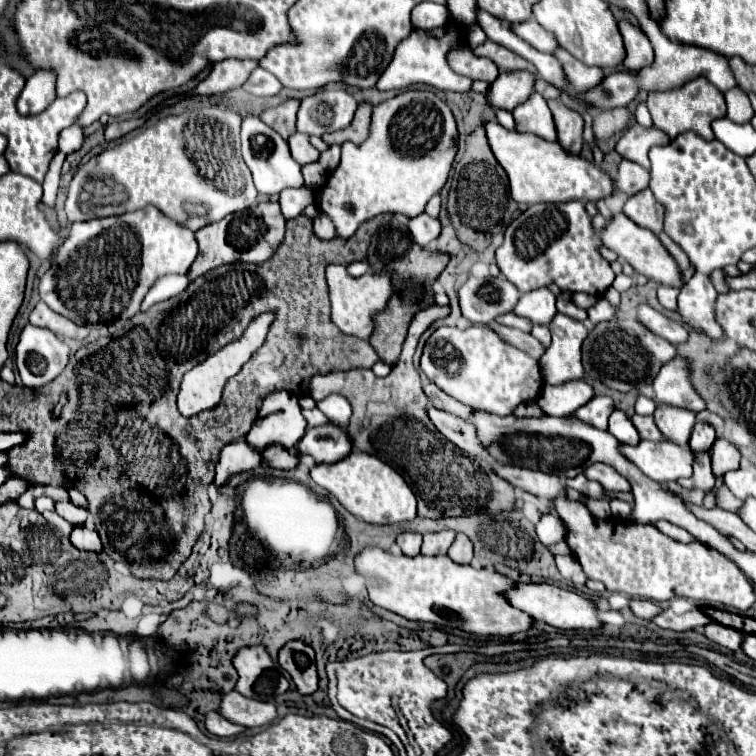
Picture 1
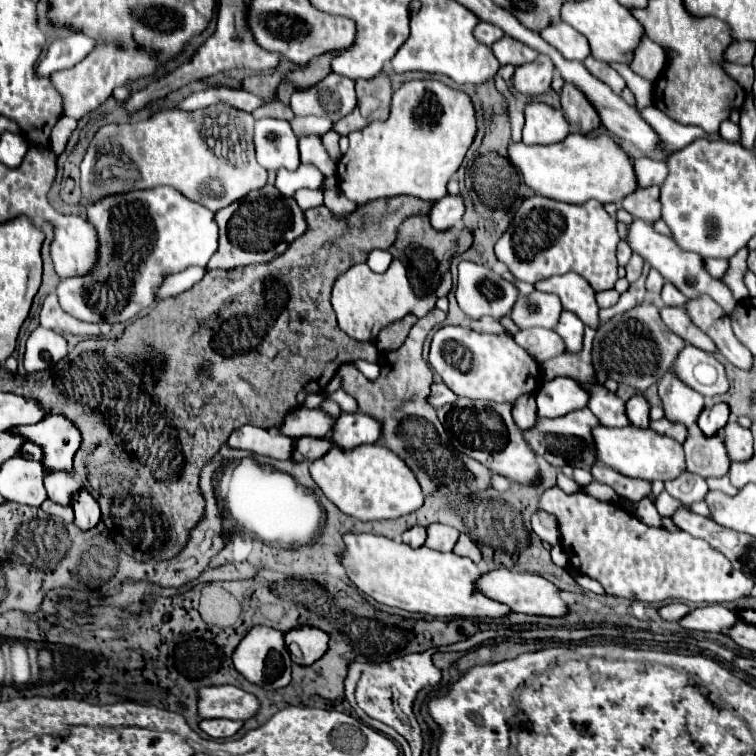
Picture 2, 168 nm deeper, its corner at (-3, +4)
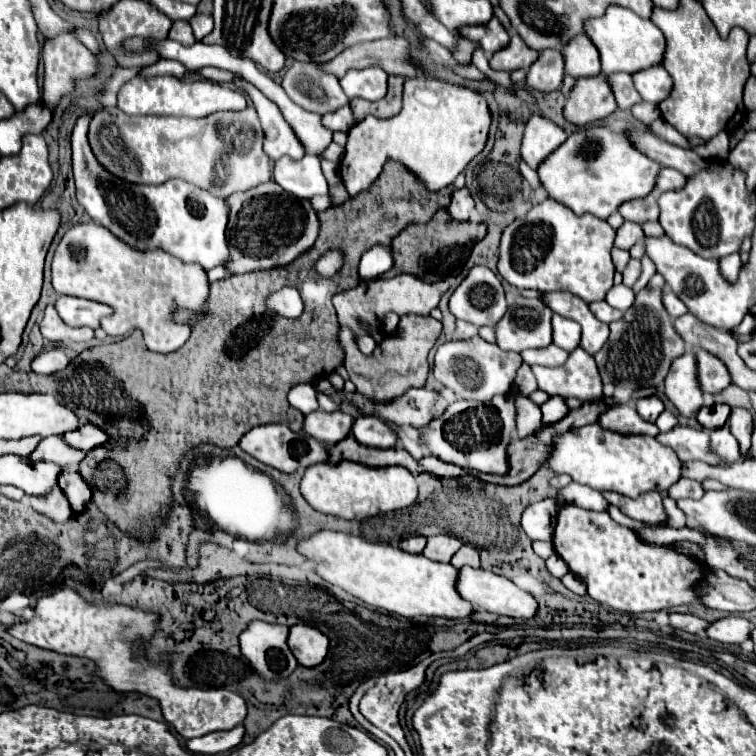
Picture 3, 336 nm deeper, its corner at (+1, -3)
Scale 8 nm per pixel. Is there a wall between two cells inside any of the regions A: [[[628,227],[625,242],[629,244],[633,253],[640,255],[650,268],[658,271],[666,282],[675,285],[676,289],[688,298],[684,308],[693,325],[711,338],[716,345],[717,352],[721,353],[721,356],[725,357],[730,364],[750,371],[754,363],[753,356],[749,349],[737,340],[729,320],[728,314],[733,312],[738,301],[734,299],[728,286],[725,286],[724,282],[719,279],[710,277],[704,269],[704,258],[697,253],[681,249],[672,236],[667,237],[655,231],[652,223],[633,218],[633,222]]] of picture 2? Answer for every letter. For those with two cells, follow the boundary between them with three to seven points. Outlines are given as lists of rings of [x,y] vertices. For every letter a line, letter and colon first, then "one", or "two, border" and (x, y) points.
A: two, border (688, 298), (700, 294), (709, 295), (728, 313)

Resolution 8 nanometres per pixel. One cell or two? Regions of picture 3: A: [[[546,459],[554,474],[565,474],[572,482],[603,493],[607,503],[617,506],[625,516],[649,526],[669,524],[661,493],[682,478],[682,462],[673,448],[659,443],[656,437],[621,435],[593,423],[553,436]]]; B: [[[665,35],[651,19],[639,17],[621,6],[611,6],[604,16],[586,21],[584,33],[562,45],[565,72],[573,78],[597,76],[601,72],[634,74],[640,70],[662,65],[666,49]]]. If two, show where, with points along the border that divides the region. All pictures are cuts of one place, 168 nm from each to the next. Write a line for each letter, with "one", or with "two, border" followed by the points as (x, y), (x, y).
A: two, border (601, 492), (616, 491), (628, 497), (636, 497), (649, 490), (660, 493)
B: two, border (584, 33), (596, 47), (602, 71)

